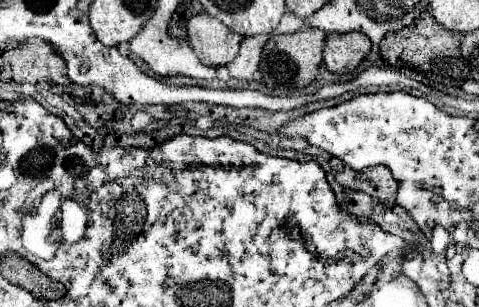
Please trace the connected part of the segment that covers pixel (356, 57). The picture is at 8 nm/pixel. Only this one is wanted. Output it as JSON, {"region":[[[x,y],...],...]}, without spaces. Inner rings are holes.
{"region":[[[361,32],[327,34],[323,48],[323,64],[331,72],[353,72],[357,64],[369,54],[371,40]]]}

